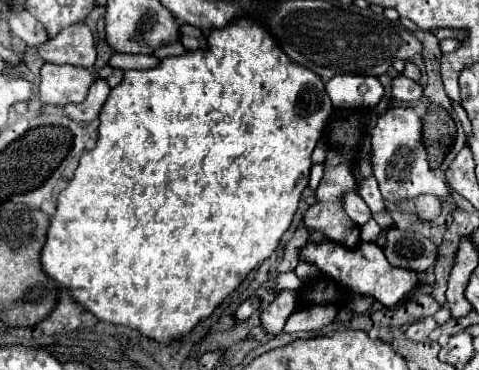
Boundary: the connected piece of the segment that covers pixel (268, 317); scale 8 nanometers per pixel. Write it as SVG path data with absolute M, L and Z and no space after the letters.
M283 291L273 303L269 303L265 309L261 309L259 321L261 321L263 331L267 335L277 337L283 331L287 317L295 311L295 307L297 307L297 293L295 291Z

